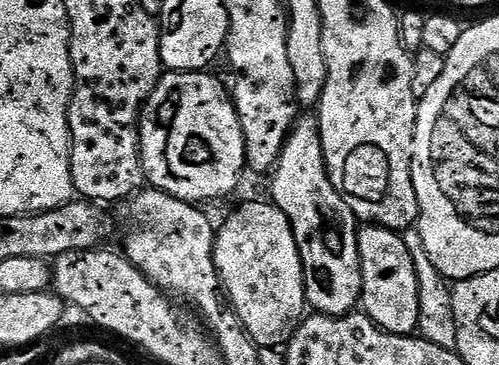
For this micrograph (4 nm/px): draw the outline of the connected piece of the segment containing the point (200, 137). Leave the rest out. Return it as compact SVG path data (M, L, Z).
M164 71L159 77L155 88L147 96L147 101L143 104L143 110L139 113L139 158L143 162L143 174L146 183L156 192L164 192L178 200L184 200L186 204L196 206L206 205L206 200L219 200L222 196L227 196L239 184L243 172L247 168L247 154L245 152L245 134L241 130L239 115L235 109L235 104L231 101L228 89L223 88L211 77L210 71L202 72L168 72Z

